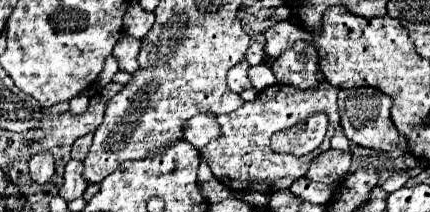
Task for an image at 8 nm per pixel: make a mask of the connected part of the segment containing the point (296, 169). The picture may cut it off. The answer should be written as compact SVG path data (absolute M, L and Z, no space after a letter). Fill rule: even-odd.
M321 81L317 87L311 89L293 89L293 85L271 85L263 89L255 101L241 105L233 113L217 115L217 121L223 129L217 141L211 141L201 149L207 165L211 167L213 175L233 191L259 191L259 193L275 193L277 189L287 189L297 177L305 175L311 161L320 153L330 148L330 139L335 133L335 127L340 123L338 113L337 93L339 89ZM315 111L325 111L329 118L329 127L322 144L303 157L271 151L269 139L275 131L293 127L297 121L303 121L307 115Z

